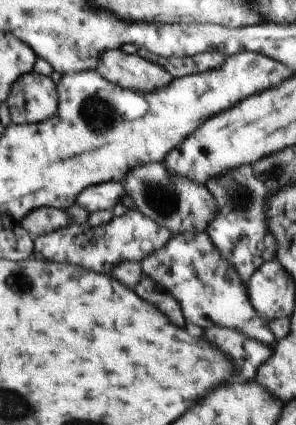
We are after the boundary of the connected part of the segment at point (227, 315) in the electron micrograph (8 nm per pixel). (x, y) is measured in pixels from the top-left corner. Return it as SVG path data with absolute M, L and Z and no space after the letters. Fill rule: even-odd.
M203 231L198 233L181 233L173 238L159 250L145 257L140 263L144 275L151 277L160 287L163 287L179 303L181 312L184 312L186 322L192 322L200 328L208 326L225 327L242 332L250 339L270 345L276 345L275 337L269 328L269 322L252 307L250 303L247 286L242 283L239 273L234 266L216 249L209 235Z

